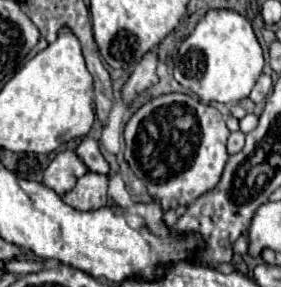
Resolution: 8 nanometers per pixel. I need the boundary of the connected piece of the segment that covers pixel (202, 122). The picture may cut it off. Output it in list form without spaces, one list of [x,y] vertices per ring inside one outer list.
[[[172,92],[148,100],[132,114],[124,130],[124,156],[130,170],[146,182],[146,190],[166,212],[194,202],[218,184],[228,160],[228,136],[230,130],[214,106],[202,104],[194,96]]]

